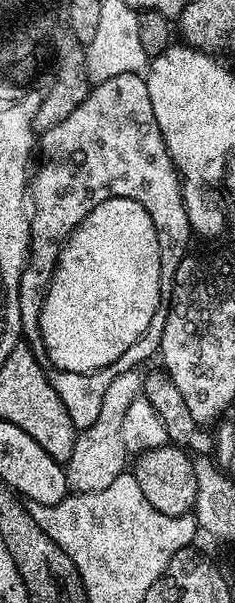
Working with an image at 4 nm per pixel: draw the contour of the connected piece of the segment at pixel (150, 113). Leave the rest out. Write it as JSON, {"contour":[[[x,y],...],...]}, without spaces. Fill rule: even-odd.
{"contour":[[[140,73],[123,74],[115,76],[113,79],[105,79],[96,83],[90,89],[89,95],[83,100],[83,104],[79,108],[75,108],[75,112],[71,112],[71,116],[67,116],[67,120],[59,120],[59,124],[55,124],[49,130],[40,131],[39,134],[39,152],[41,148],[41,167],[36,167],[35,173],[31,178],[31,198],[37,201],[37,214],[31,218],[31,241],[29,243],[29,261],[25,264],[25,271],[21,273],[21,295],[19,296],[19,304],[21,305],[21,332],[24,341],[31,348],[31,352],[35,357],[44,359],[45,348],[43,336],[40,334],[40,313],[43,312],[43,304],[45,296],[48,292],[49,282],[52,280],[53,270],[57,266],[57,257],[61,251],[61,247],[65,244],[66,239],[76,229],[83,219],[88,216],[96,205],[103,203],[109,197],[130,197],[131,200],[141,202],[143,208],[150,213],[151,220],[154,221],[155,228],[158,230],[159,252],[161,253],[161,296],[162,299],[169,300],[173,297],[173,281],[175,280],[175,272],[179,268],[179,264],[190,253],[189,238],[191,239],[191,231],[189,228],[189,217],[187,216],[187,208],[185,207],[185,197],[181,191],[181,179],[176,168],[173,166],[171,156],[165,147],[163,136],[159,132],[159,124],[155,120],[155,108],[151,108],[151,96],[147,96],[147,84],[144,77]]]}

